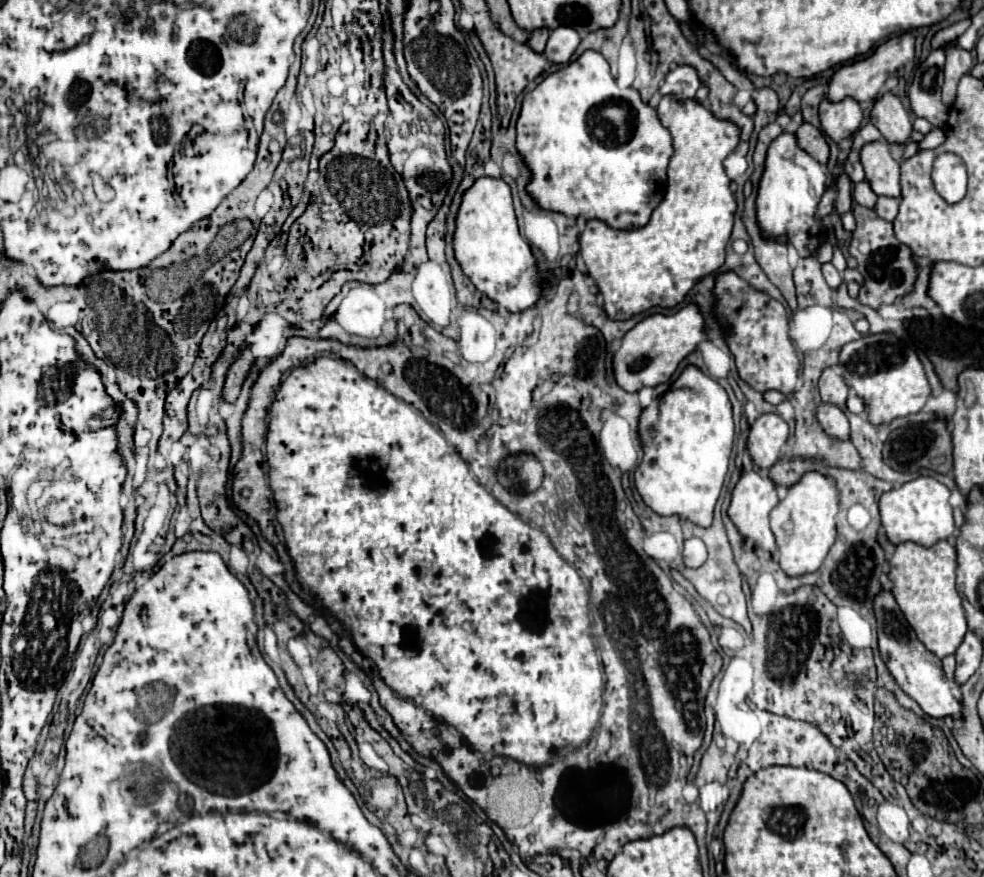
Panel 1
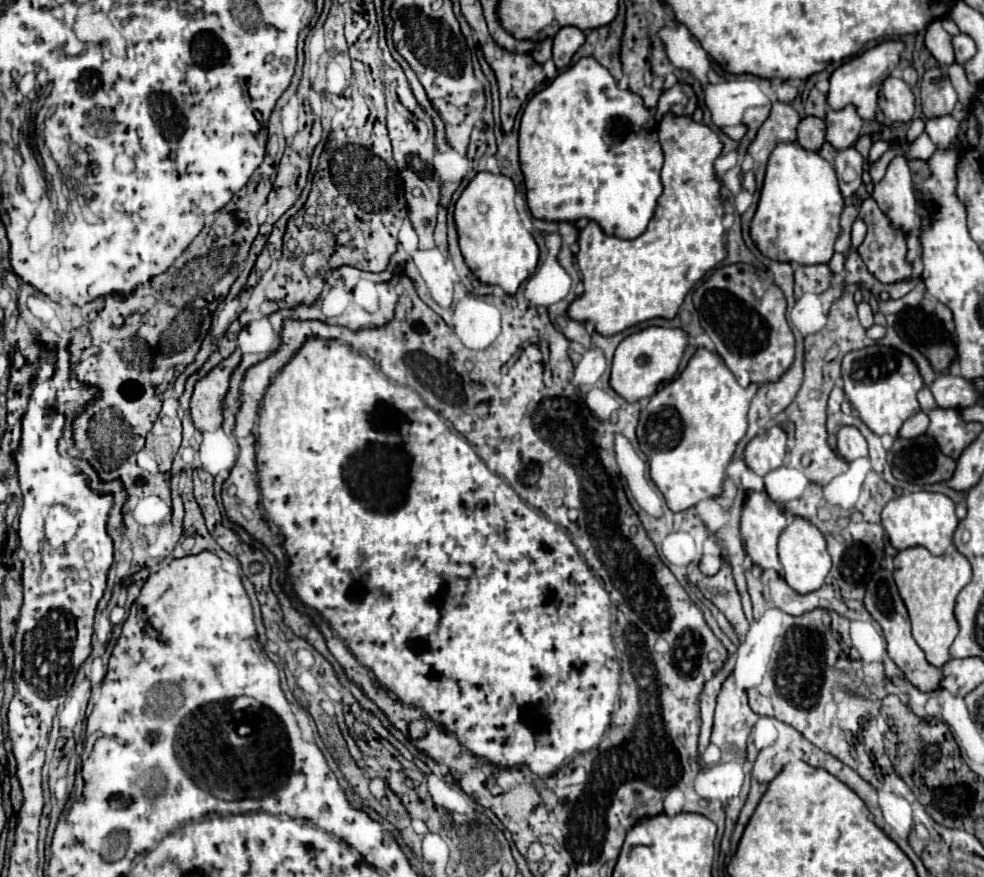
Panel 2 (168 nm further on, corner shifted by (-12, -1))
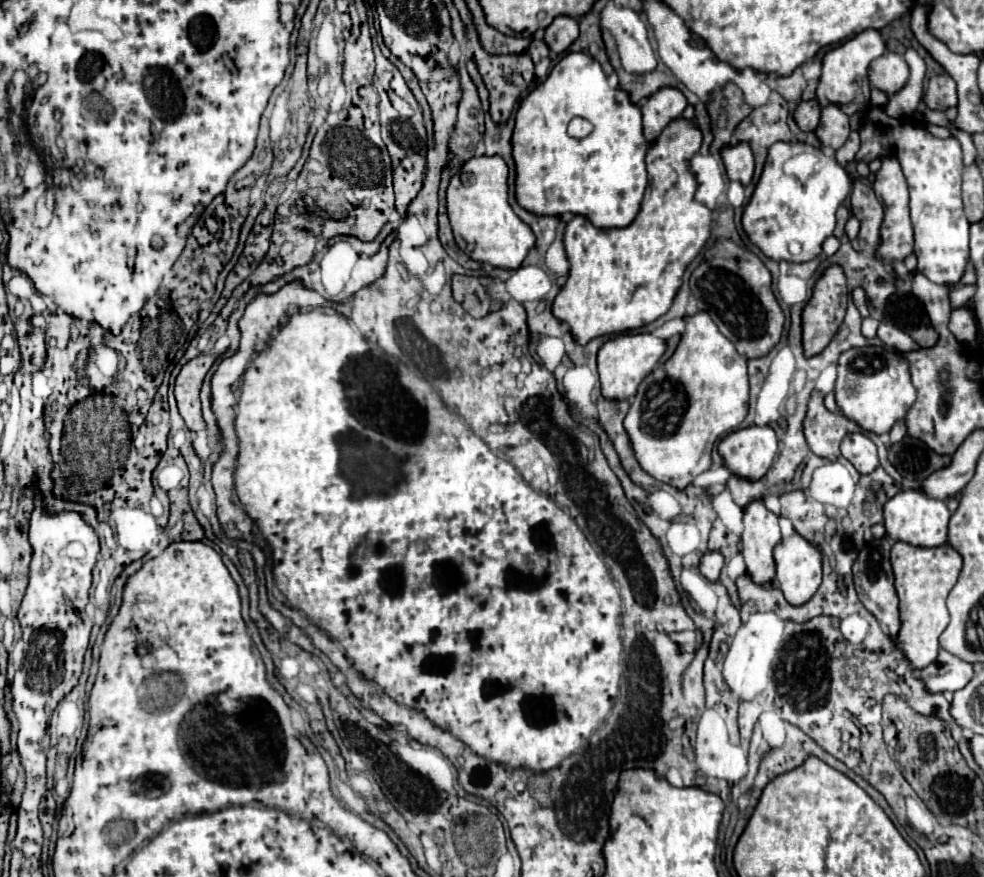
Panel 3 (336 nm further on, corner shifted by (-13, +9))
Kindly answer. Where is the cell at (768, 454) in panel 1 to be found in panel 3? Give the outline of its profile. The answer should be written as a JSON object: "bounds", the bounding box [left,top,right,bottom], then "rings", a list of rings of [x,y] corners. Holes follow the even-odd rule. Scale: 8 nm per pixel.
{"bounds":[718,427,778,479],"rings":[[[746,427],[730,433],[718,445],[726,467],[748,479],[760,479],[778,453],[778,437],[772,427]]]}

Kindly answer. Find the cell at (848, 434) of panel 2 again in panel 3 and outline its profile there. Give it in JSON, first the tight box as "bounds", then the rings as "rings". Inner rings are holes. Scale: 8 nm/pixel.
{"bounds":[842,433,878,473],"rings":[[[848,433],[842,441],[842,455],[860,471],[870,473],[878,467],[876,445],[864,433]]]}

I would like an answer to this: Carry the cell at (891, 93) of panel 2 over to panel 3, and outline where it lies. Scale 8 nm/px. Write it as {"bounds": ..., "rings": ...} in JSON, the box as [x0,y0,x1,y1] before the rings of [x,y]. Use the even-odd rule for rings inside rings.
{"bounds":[868,51,910,95],"rings":[[[888,51],[870,63],[868,77],[874,89],[884,91],[886,95],[894,95],[908,83],[910,69],[902,55]]]}

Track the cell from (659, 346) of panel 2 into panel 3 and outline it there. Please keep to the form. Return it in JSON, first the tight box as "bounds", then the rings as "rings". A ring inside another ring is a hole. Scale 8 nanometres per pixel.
{"bounds":[598,333,666,401],"rings":[[[622,333],[602,345],[598,351],[598,373],[602,383],[602,395],[612,401],[622,401],[636,395],[638,385],[646,375],[650,375],[660,357],[666,353],[666,339],[652,333]]]}

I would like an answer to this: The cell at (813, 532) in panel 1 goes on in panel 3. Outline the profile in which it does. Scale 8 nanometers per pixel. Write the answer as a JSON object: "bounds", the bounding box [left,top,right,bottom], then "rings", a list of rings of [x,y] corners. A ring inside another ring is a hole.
{"bounds":[774,533,822,605],"rings":[[[800,533],[782,539],[774,549],[776,579],[792,605],[806,603],[822,583],[822,553]]]}

